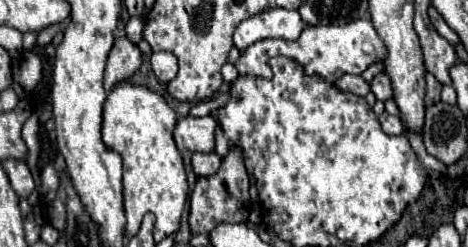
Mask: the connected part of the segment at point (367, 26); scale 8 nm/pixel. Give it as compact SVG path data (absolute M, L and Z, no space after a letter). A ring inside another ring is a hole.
M360 18L344 26L306 26L298 40L260 40L240 54L236 68L240 74L270 78L272 70L268 66L268 60L274 56L288 56L300 62L306 68L306 74L318 74L328 82L336 82L336 78L340 78L342 74L362 74L378 58L386 58L386 48L378 38L372 20ZM366 44L372 46L374 54L366 54Z

